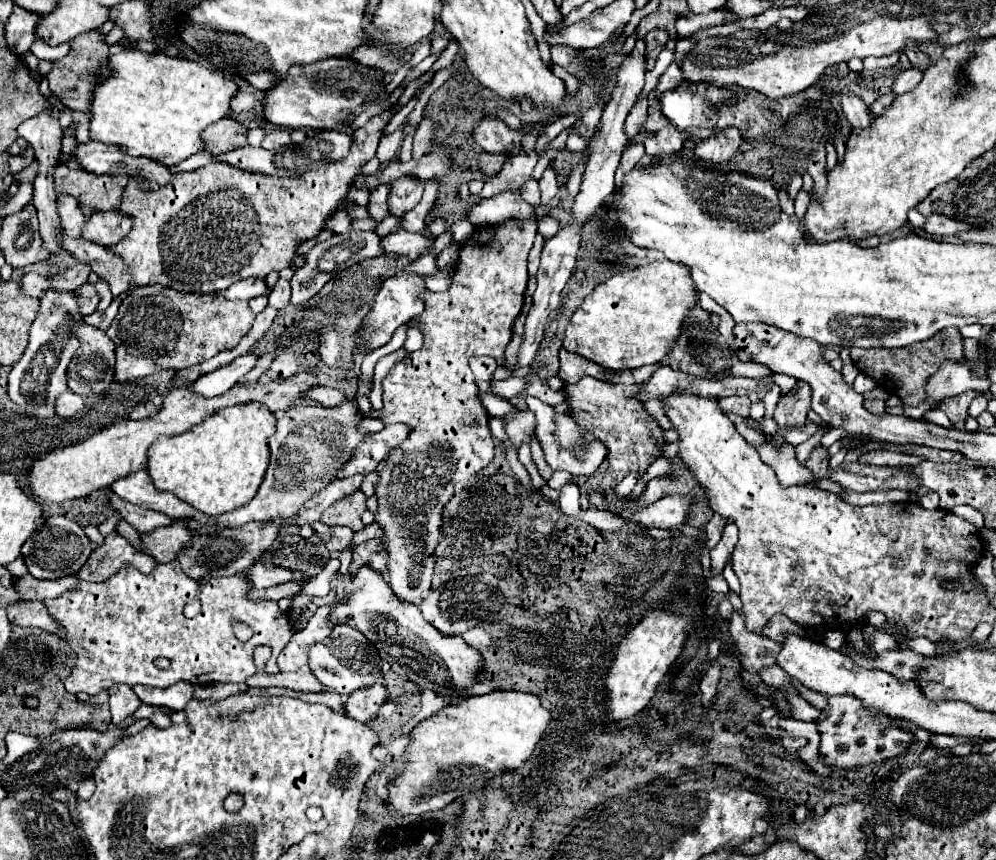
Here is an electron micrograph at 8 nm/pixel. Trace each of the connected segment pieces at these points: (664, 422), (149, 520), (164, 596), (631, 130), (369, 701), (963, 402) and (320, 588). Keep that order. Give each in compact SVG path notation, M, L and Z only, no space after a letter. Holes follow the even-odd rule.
M649 399L649 401L643 403L643 407L645 407L645 411L647 411L665 431L671 429L671 423L669 423L669 419L665 417L665 413L663 413L663 403L661 403L659 399Z
M113 491L107 493L107 501L115 509L115 513L119 513L137 531L151 531L155 527L165 527L175 523L175 519L170 519L163 513L157 513L157 511L151 511L151 509L143 509L139 505L131 505L131 503L119 499Z
M177 561L157 565L155 571L149 575L141 573L139 569L131 565L123 565L115 575L101 583L77 583L73 589L69 589L65 595L55 599L45 599L47 613L65 629L63 641L69 643L73 649L77 663L71 669L71 675L65 679L65 689L69 693L87 693L97 695L99 691L111 687L111 683L125 683L129 687L141 683L151 687L169 687L177 681L189 681L193 685L205 685L205 683L217 683L217 681L229 681L229 683L241 683L247 677L257 673L257 667L253 663L253 649L257 645L269 645L273 649L271 659L265 665L265 673L275 675L279 673L277 667L277 655L281 649L289 643L293 637L293 629L289 625L287 613L281 613L277 603L271 601L253 601L249 599L251 585L245 577L213 577L205 583L205 587L199 589L199 583L183 575ZM199 595L201 599L201 613L195 619L187 619L183 615L183 607L193 601ZM233 621L241 621L253 627L253 637L247 643L241 643L233 635ZM157 657L165 657L171 661L169 669L157 669L153 661Z
M641 97L641 99L635 103L633 111L629 113L629 117L627 117L627 121L625 121L625 129L627 129L627 135L629 135L631 139L639 133L639 127L645 123L648 106L647 98Z
M381 683L353 691L343 703L343 715L367 723L377 715L379 705L387 699L387 689Z
M971 391L967 395L959 395L959 399L949 399L939 409L943 409L947 413L947 417L951 419L951 423L955 423L955 425L963 423L967 419L967 407L969 407L969 403L971 403L973 397L977 397L975 391Z
M330 559L325 568L311 579L311 583L303 589L301 595L311 595L311 597L325 597L329 593L329 581L334 577L335 572L338 571L340 566L339 559Z

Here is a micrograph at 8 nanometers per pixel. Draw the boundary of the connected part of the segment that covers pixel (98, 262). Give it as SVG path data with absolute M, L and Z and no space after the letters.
M63 235L61 247L67 253L71 253L77 261L89 263L91 269L109 283L113 299L117 299L121 293L125 293L129 289L127 265L121 263L121 259L117 255L111 255L109 251L105 251L101 245L87 243L81 237L79 239L71 239L71 237Z

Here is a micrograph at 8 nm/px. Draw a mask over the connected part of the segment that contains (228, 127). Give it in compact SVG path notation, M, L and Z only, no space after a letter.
M223 117L211 127L207 127L201 133L201 139L205 141L205 151L211 153L223 153L231 151L231 147L243 147L245 145L245 129L239 121L231 117Z

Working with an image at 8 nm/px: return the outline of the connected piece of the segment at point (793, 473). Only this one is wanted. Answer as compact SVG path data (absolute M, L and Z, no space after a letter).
M765 439L759 447L755 447L761 461L767 463L775 473L779 483L783 483L783 487L795 485L795 483L817 483L819 477L813 475L807 467L803 467L797 457L795 457L795 447L789 443L781 443L781 445L771 445L771 439Z

